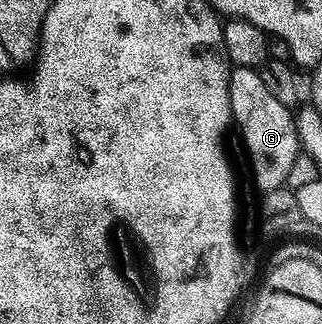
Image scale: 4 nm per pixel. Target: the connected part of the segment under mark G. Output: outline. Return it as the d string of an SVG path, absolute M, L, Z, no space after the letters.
M234 67L229 74L229 97L231 98L232 123L241 131L245 152L249 155L249 168L257 183L258 193L264 194L284 188L290 167L302 151L301 140L297 136L297 122L291 108L279 102L267 90L258 69Z

